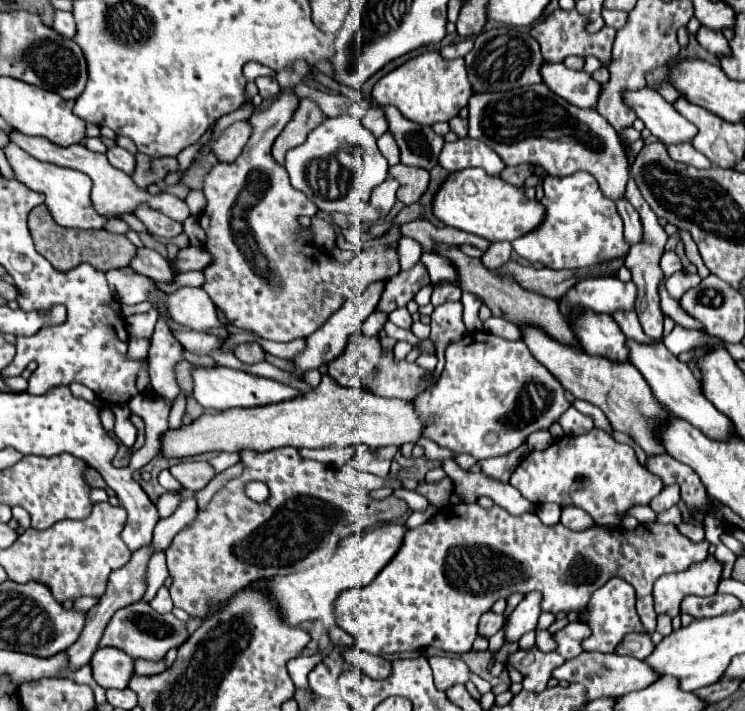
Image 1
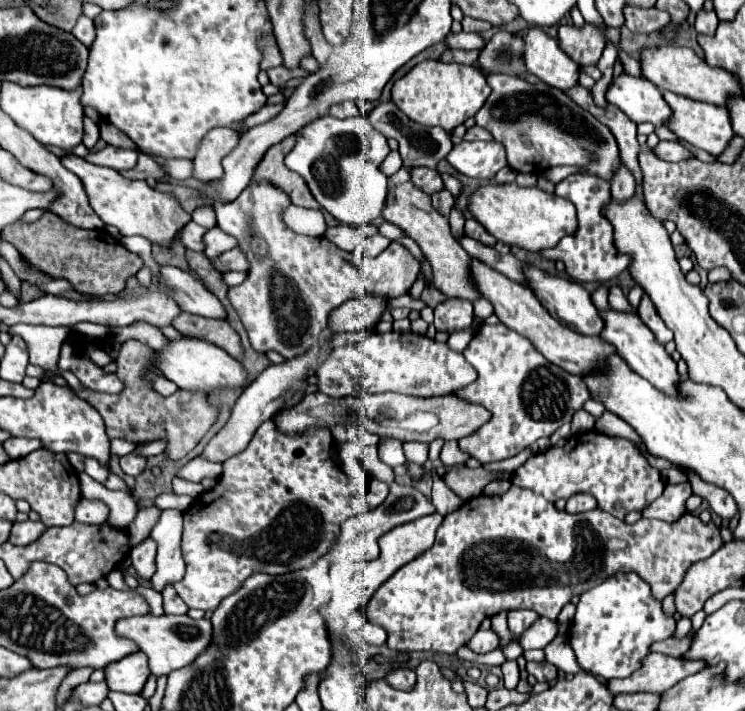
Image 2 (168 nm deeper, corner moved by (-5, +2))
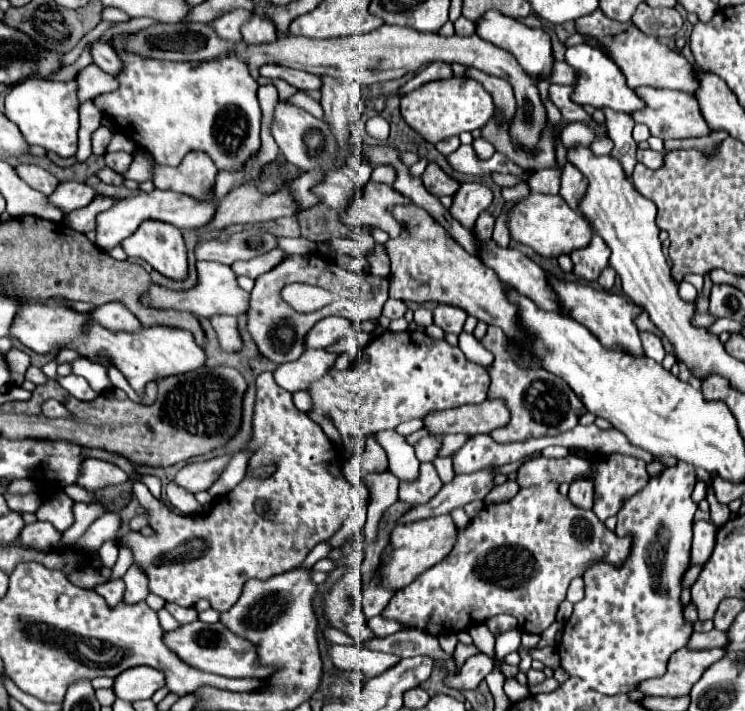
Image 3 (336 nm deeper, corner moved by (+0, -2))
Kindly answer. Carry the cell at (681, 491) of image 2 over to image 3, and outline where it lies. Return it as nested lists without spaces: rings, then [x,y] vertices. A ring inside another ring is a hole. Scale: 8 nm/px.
[[[673,465],[665,467],[657,477],[651,477],[649,483],[623,501],[617,513],[617,529],[619,537],[631,535],[633,547],[631,557],[623,561],[623,565],[605,565],[595,563],[583,575],[585,579],[585,597],[583,601],[575,603],[575,611],[567,621],[569,629],[563,629],[563,637],[557,645],[557,653],[561,657],[561,667],[573,675],[583,679],[591,689],[603,695],[617,695],[617,693],[631,693],[637,691],[639,683],[661,677],[667,671],[667,661],[671,653],[685,647],[693,625],[685,621],[681,609],[681,581],[685,571],[689,569],[689,553],[691,553],[691,525],[693,515],[697,511],[697,503],[691,499],[695,487],[695,471],[689,465]]]

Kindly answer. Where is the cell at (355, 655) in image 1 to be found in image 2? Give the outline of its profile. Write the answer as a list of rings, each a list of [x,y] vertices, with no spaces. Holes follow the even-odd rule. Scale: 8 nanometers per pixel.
[[[392,667],[392,669],[386,673],[384,681],[386,681],[388,685],[392,685],[394,689],[412,689],[412,685],[414,685],[414,681],[416,681],[416,675],[414,675],[414,671],[408,669],[408,667]]]

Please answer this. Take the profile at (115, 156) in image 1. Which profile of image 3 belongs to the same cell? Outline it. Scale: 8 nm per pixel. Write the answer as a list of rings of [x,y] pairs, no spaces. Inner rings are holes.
[[[105,153],[105,163],[109,169],[117,173],[125,173],[133,161],[133,155],[129,153]]]

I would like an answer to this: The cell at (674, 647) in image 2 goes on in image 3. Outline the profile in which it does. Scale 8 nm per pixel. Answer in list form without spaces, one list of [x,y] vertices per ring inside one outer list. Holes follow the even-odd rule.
[[[709,631],[709,633],[693,633],[687,649],[713,649],[713,647],[727,647],[727,633],[723,631]]]

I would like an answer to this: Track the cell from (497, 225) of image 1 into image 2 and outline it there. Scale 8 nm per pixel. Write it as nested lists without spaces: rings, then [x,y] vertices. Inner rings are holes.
[[[488,183],[488,185],[482,185],[470,195],[468,211],[498,241],[502,241],[506,245],[518,245],[518,247],[528,249],[528,251],[540,251],[540,249],[546,249],[546,247],[554,247],[564,235],[570,235],[570,233],[576,231],[576,209],[574,209],[574,205],[568,199],[548,195],[538,187],[518,187],[516,183],[502,183],[502,185]]]

